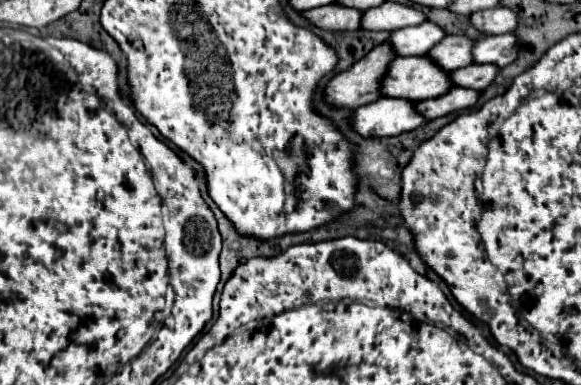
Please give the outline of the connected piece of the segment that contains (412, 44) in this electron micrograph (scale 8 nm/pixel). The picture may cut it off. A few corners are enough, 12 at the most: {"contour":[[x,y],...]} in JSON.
{"contour":[[430,21],[392,31],[396,57],[424,55],[446,33]]}

